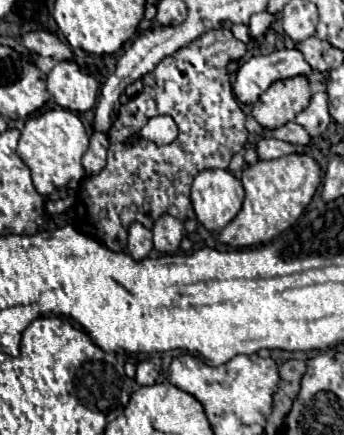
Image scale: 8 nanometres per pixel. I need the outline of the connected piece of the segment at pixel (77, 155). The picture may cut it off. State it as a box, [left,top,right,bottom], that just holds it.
[18,108,88,196]

